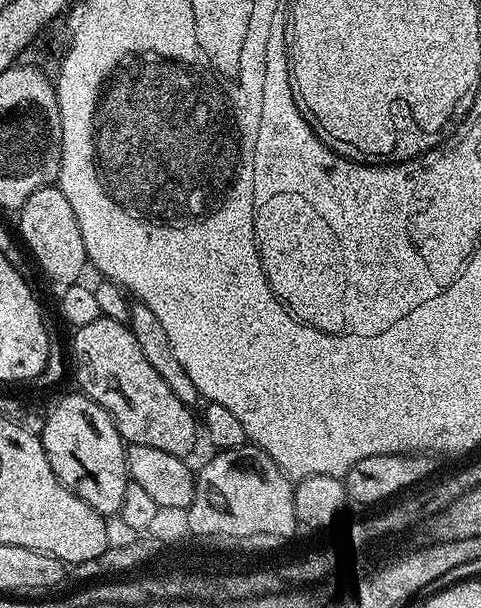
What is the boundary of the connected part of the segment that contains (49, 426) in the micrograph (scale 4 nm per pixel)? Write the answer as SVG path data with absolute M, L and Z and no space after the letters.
M75 393L58 399L56 407L45 413L44 430L39 435L40 442L44 445L44 451L50 460L50 468L54 468L54 476L58 476L58 480L67 490L74 492L100 514L119 515L122 496L126 496L126 488L130 481L124 455L126 443L116 430L116 425L112 422L110 415L101 406L94 400L90 400L87 394Z

